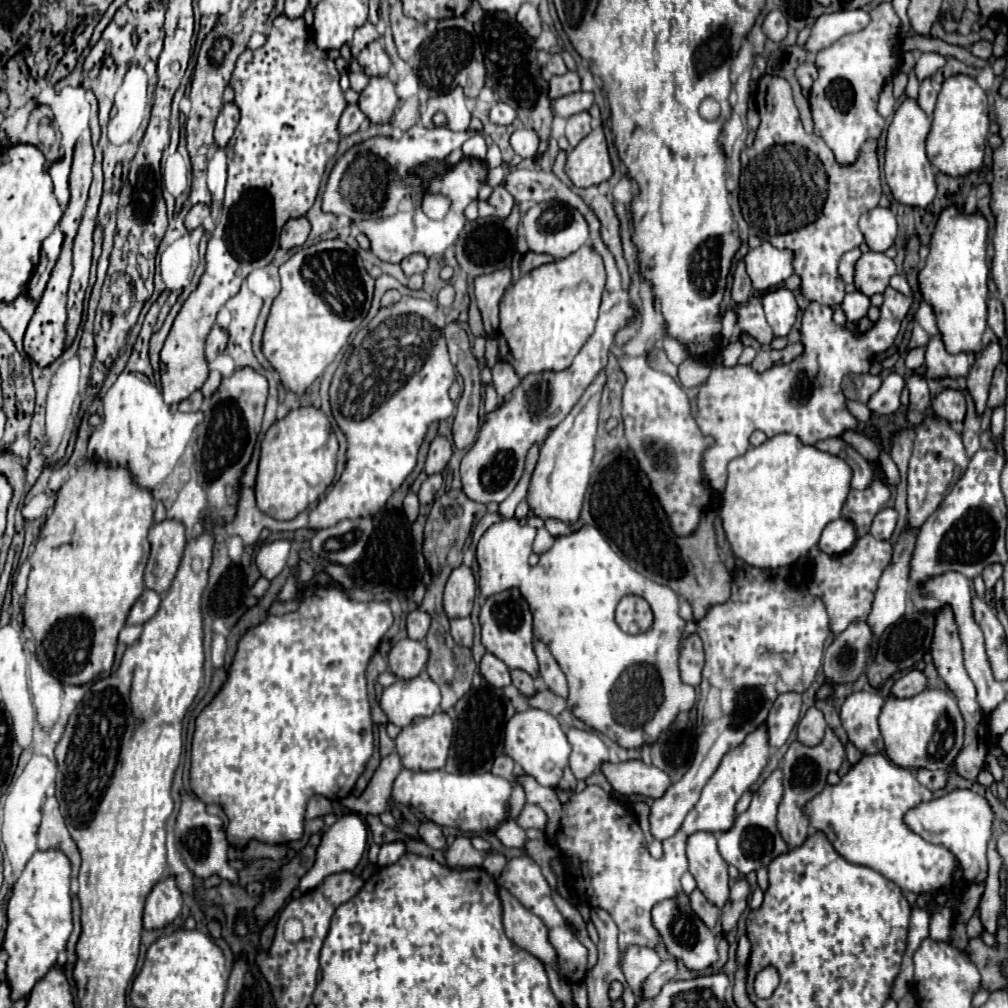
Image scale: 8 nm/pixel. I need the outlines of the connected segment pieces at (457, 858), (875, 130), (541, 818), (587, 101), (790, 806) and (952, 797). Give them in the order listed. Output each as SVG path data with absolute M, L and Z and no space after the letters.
M458 836L452 846L446 848L446 858L450 868L480 868L482 866L482 852L474 850L470 840L464 836Z
M880 4L872 12L872 22L854 34L846 34L830 48L816 54L818 78L810 90L810 108L814 118L814 134L818 134L834 152L840 166L856 162L866 140L878 140L884 130L884 118L878 114L878 94L884 82L900 64L898 44L902 36L902 22L892 4Z
M526 804L522 814L516 818L516 822L522 826L522 828L536 828L540 832L546 830L546 812L540 808L540 806L534 806L534 804Z
M584 90L572 92L568 96L562 96L562 98L554 100L554 114L562 116L562 118L568 118L572 114L590 110L592 104L594 104L594 94L592 92L584 92Z
M826 728L826 734L822 738L820 744L816 746L806 746L798 740L794 740L786 754L784 754L784 760L782 760L782 772L784 772L784 780L782 780L782 786L784 786L784 798L778 806L778 816L776 816L776 826L784 838L784 842L790 846L790 848L796 848L800 846L806 838L808 838L808 832L810 832L810 820L808 816L804 814L804 806L824 790L826 786L826 776L828 772L838 772L840 764L844 760L844 744L838 740L838 736Z
M954 790L942 798L934 798L908 810L906 824L912 828L912 832L920 834L924 840L950 848L956 854L960 866L964 868L964 878L968 882L978 884L986 880L988 874L986 852L994 826L994 810L984 796L972 790Z

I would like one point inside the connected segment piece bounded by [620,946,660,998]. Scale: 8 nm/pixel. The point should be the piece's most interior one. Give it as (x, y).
(637, 962)

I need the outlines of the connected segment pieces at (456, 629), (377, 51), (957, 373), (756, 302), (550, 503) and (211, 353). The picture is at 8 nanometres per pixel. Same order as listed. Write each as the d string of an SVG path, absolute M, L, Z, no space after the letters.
M456 618L450 620L450 630L452 630L452 638L456 644L464 646L464 648L472 648L472 622L470 618Z
M374 40L372 44L368 44L360 54L358 54L358 64L362 66L364 74L368 78L372 76L386 76L388 68L390 68L390 58L386 54L386 50L378 44L378 40Z
M934 336L926 346L926 376L934 380L942 378L966 378L970 372L970 362L966 354L948 354L940 336Z
M754 296L746 306L736 306L736 312L738 312L738 324L742 326L742 330L754 336L762 346L768 346L774 340L772 328L766 322L764 310L762 310L760 298Z
M604 372L588 386L584 396L572 408L572 412L552 430L552 434L540 446L540 456L534 466L526 502L530 514L548 520L562 520L564 524L574 524L582 510L582 500L592 474L592 456L594 456L594 438L598 426L598 404L604 388Z
M214 326L212 332L210 332L208 338L206 338L206 360L212 362L218 354L224 352L226 344L228 344L228 334L226 334L226 330Z

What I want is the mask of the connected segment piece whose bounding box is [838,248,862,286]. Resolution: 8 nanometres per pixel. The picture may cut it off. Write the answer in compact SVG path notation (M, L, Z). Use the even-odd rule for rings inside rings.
M852 248L852 250L848 250L848 252L838 260L838 274L840 274L840 278L844 280L846 286L852 284L854 264L856 264L856 260L860 258L860 254L862 254L862 252L860 252L858 248Z

